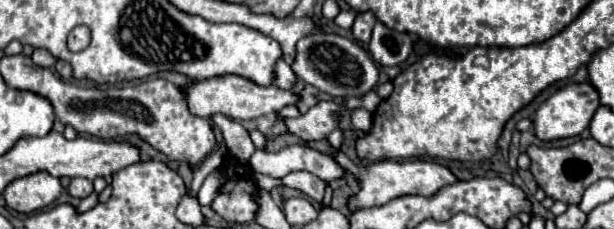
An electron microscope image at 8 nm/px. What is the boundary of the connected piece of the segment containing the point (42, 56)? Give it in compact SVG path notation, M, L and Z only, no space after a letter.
M35 49L33 61L35 61L35 65L39 65L39 67L53 67L53 65L57 63L57 59L55 59L49 51L45 51L45 49Z

